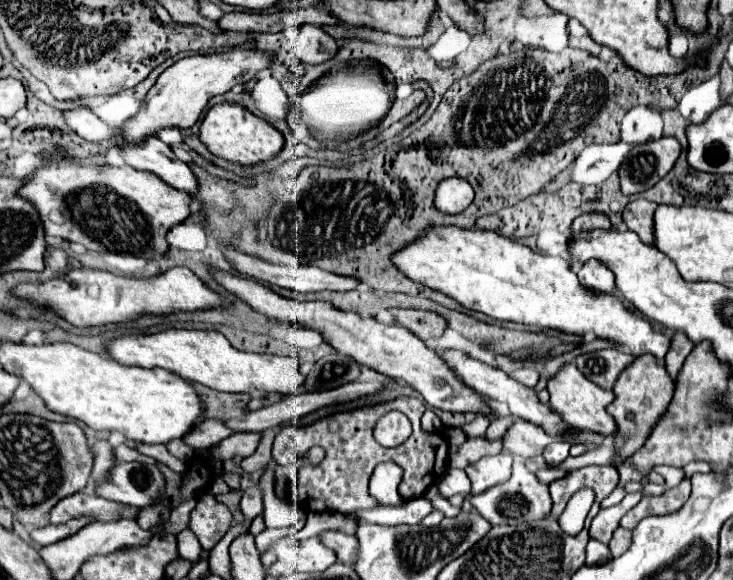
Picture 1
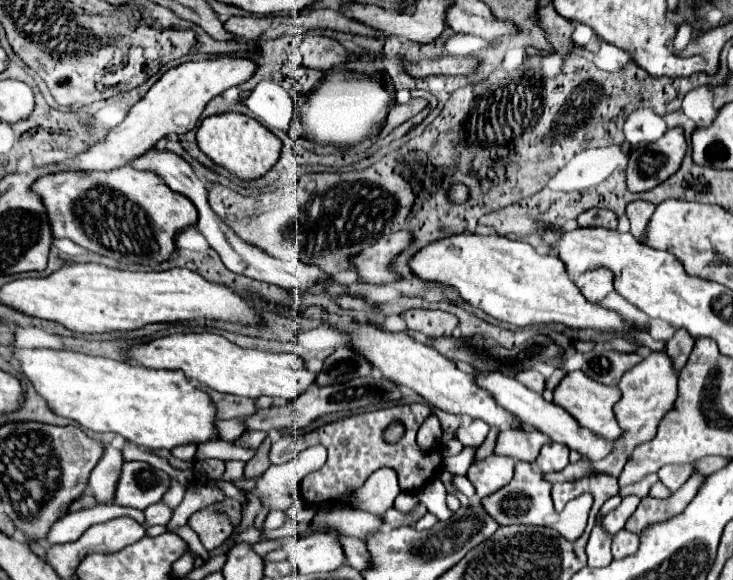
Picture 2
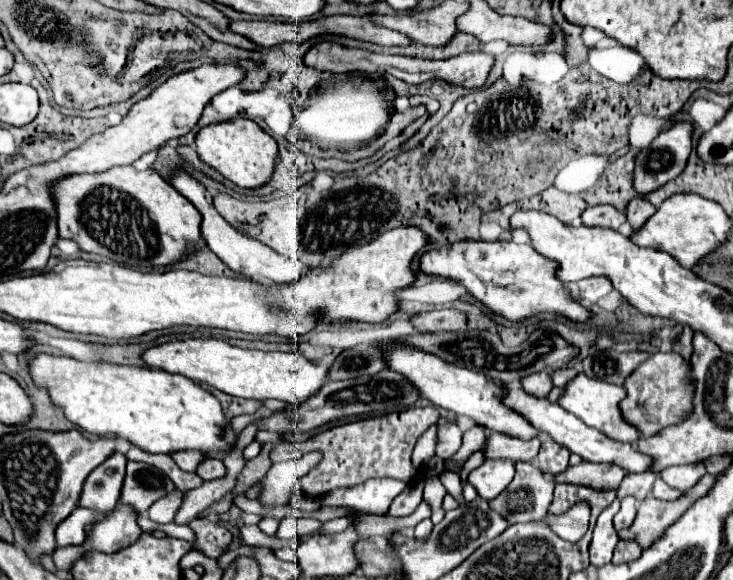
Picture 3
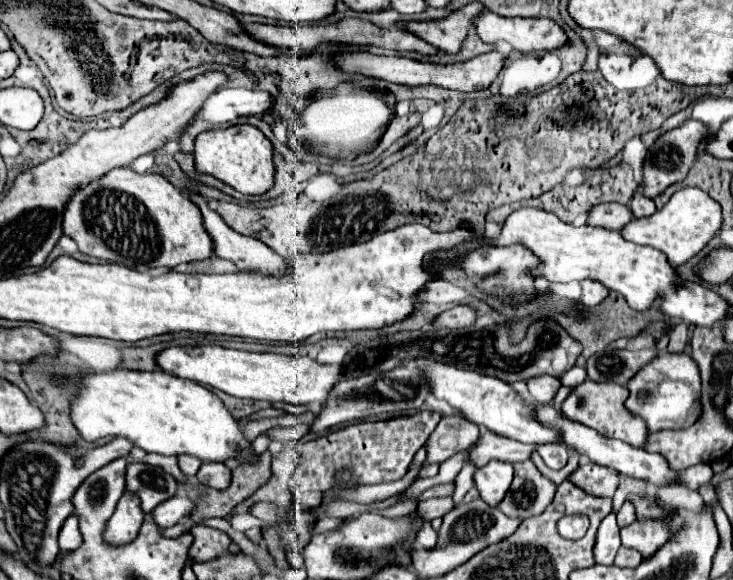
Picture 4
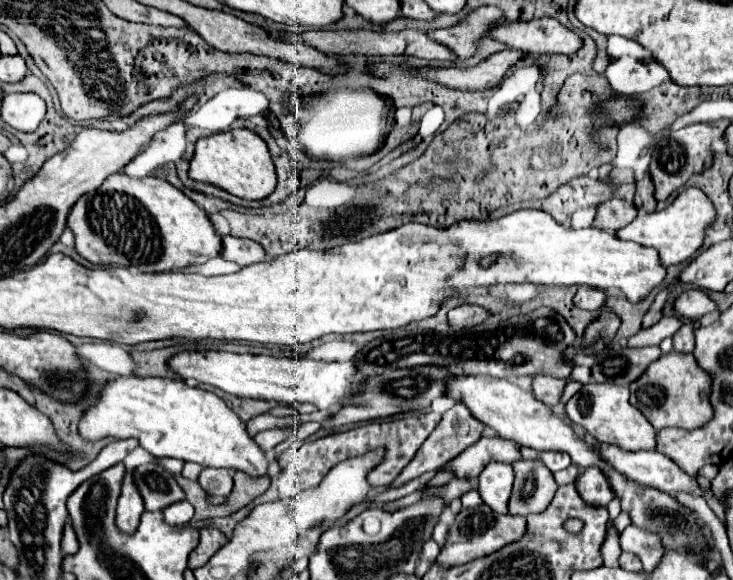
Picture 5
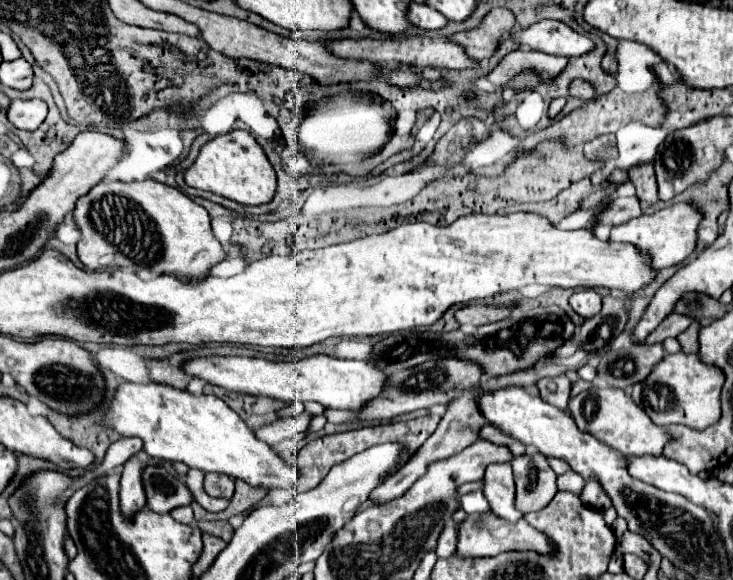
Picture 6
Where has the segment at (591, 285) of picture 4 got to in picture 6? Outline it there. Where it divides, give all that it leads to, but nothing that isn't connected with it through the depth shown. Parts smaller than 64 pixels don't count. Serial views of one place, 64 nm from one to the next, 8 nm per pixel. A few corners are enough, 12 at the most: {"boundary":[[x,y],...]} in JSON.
{"boundary":[[578,290],[570,306],[588,320],[600,312],[602,296],[594,290]]}

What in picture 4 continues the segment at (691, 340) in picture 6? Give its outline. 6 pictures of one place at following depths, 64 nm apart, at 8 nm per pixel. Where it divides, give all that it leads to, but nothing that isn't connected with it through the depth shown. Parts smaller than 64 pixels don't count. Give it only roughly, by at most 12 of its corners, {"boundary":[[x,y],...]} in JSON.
{"boundary":[[688,322],[670,332],[668,352],[688,352]]}

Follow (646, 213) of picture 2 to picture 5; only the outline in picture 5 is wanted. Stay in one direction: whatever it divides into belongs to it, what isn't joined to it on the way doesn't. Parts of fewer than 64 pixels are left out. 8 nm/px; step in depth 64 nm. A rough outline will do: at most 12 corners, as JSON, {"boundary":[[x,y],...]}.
{"boundary":[[650,176],[636,182],[636,208],[656,210]]}

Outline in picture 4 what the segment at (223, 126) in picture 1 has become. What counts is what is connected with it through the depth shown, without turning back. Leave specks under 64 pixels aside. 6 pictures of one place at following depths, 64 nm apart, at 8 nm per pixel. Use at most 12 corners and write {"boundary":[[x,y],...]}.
{"boundary":[[250,124],[202,132],[194,166],[240,194],[274,186],[270,140]]}

